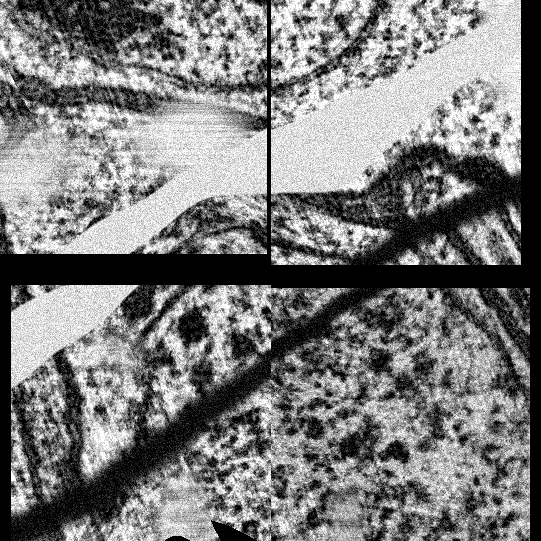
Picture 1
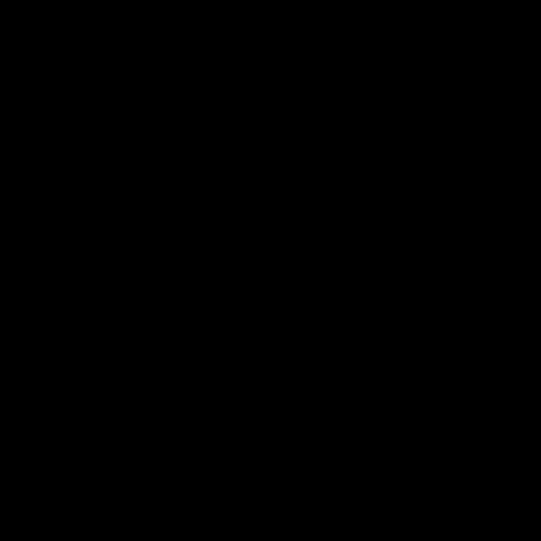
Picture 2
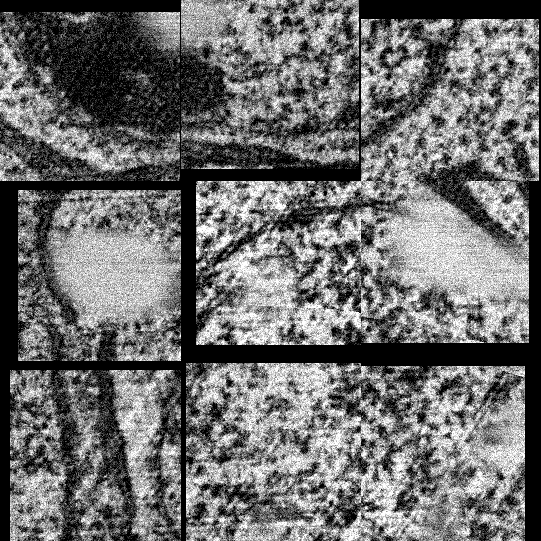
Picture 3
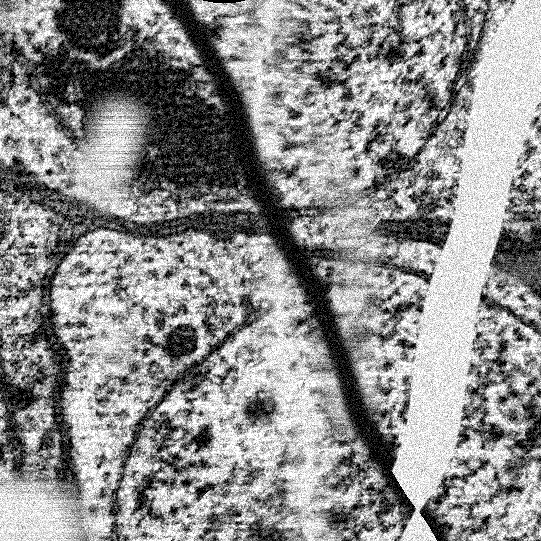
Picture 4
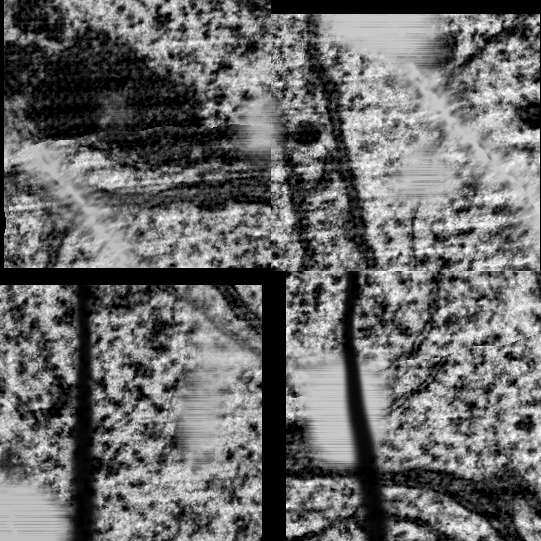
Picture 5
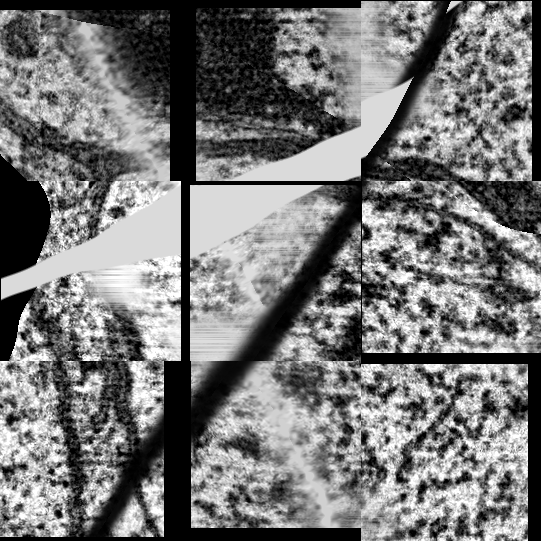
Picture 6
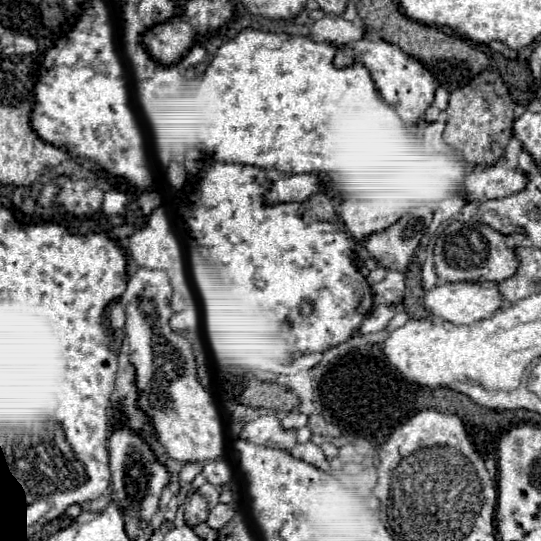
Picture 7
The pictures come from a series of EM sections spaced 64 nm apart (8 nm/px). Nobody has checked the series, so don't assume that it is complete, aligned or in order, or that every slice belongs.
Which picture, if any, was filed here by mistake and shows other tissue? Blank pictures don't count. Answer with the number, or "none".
7

